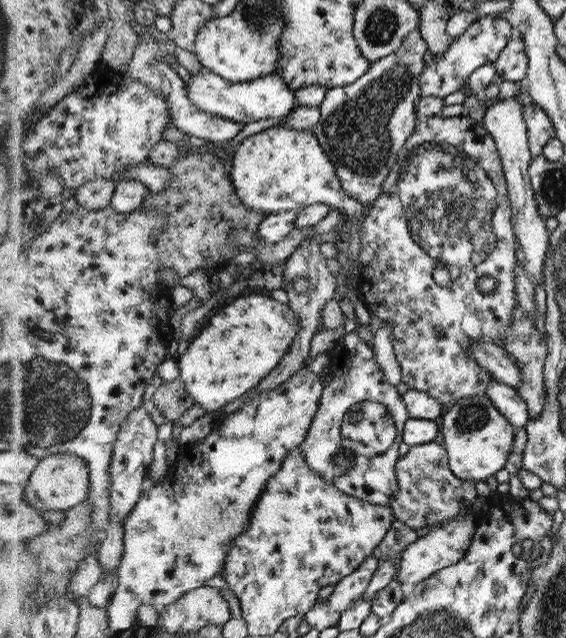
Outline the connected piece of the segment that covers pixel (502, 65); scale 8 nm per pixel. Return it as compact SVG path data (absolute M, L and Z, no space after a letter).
M517 35L511 38L493 64L504 81L524 83L528 58L523 40Z

